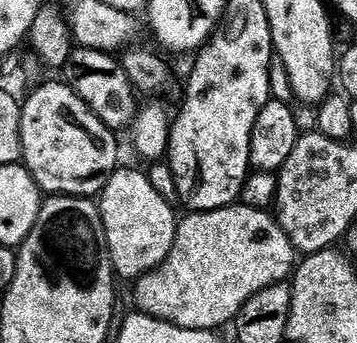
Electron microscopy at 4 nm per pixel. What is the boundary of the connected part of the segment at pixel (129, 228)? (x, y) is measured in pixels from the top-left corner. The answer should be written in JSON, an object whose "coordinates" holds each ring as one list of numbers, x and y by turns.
{"coordinates":[[120,168,108,173,99,193,99,228,116,275,136,278,156,268,169,253,179,220,173,217,174,205,160,196,144,171]]}

